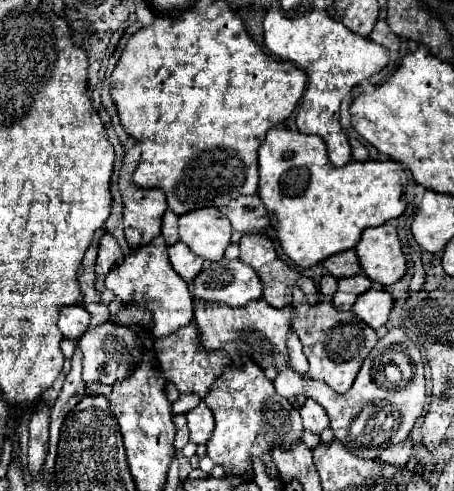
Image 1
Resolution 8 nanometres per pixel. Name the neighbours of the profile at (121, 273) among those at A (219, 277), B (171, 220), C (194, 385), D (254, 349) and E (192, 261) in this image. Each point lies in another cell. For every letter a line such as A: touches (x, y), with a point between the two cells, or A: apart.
A: touches (191, 292)
B: touches (164, 240)
C: touches (173, 332)
D: touches (193, 310)
E: touches (175, 269)

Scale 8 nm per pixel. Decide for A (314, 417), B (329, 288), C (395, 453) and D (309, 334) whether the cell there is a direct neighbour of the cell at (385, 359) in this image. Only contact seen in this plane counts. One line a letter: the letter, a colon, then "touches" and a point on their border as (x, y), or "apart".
A: touches (321, 407)
B: apart
C: touches (393, 444)
D: touches (353, 380)

